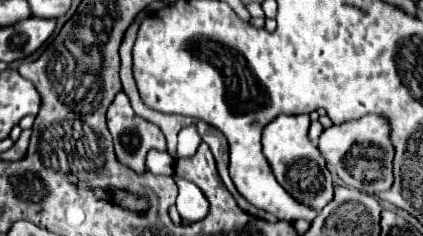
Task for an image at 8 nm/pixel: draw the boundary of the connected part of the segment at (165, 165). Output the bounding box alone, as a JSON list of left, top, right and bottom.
[147,150,175,176]

